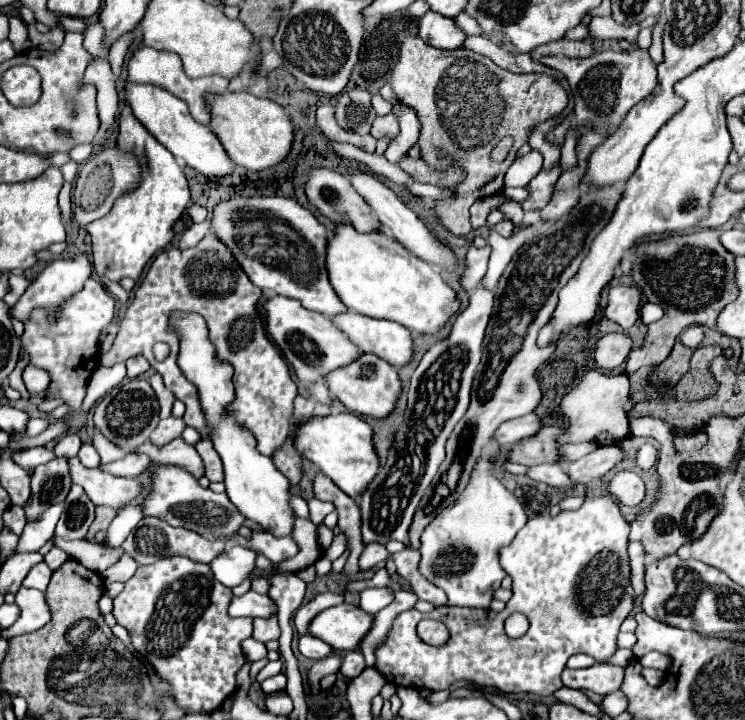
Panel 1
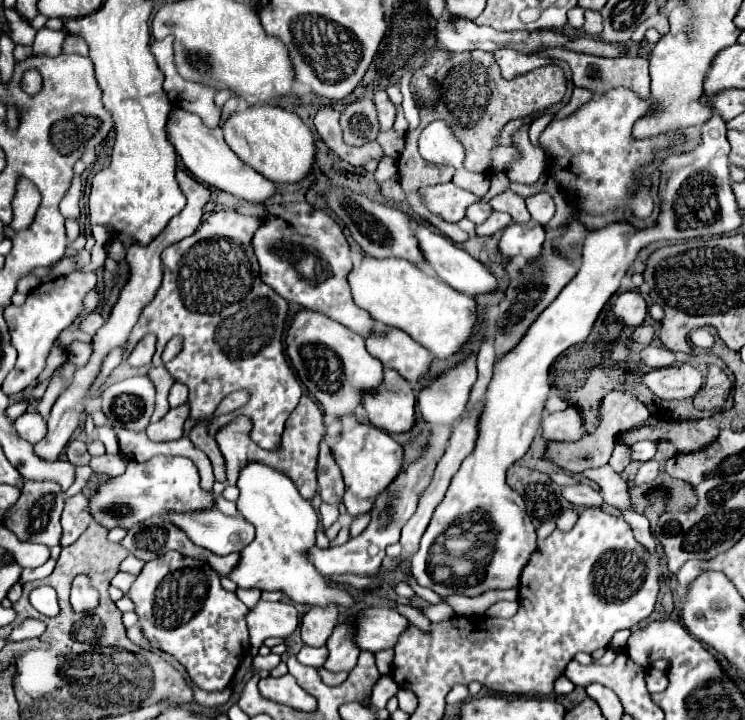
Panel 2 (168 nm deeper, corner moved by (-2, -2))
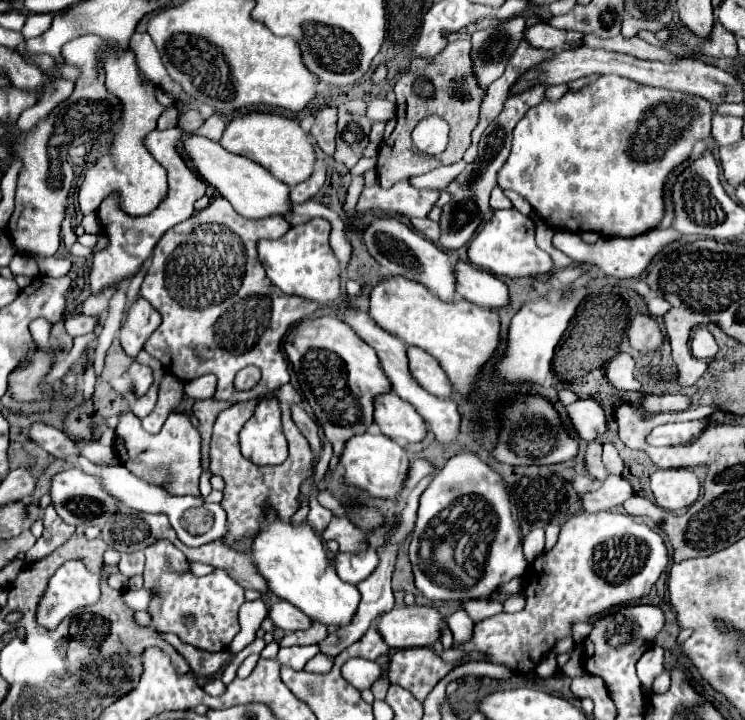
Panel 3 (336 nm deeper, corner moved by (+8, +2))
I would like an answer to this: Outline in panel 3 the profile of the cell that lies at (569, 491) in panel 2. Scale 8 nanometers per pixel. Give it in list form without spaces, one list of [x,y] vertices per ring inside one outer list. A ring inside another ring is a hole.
[[[608,476],[604,480],[602,488],[596,492],[586,492],[582,496],[582,502],[584,502],[586,512],[602,512],[602,510],[618,508],[632,494],[634,492],[632,492],[630,484],[622,476]]]

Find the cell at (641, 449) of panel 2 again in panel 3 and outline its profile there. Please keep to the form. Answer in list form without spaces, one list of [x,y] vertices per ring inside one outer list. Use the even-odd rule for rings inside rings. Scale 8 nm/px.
[[[698,420],[698,422],[688,422],[688,424],[666,424],[666,426],[658,426],[654,428],[654,432],[646,438],[646,442],[650,446],[672,446],[678,442],[686,442],[690,438],[694,438],[702,428],[704,428],[706,420]]]

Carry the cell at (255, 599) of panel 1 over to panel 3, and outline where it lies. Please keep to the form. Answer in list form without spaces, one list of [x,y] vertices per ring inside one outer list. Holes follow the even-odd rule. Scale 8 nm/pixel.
[[[280,600],[268,608],[268,618],[276,628],[282,628],[284,632],[296,632],[296,630],[306,630],[310,626],[310,618],[292,606],[286,600]]]

